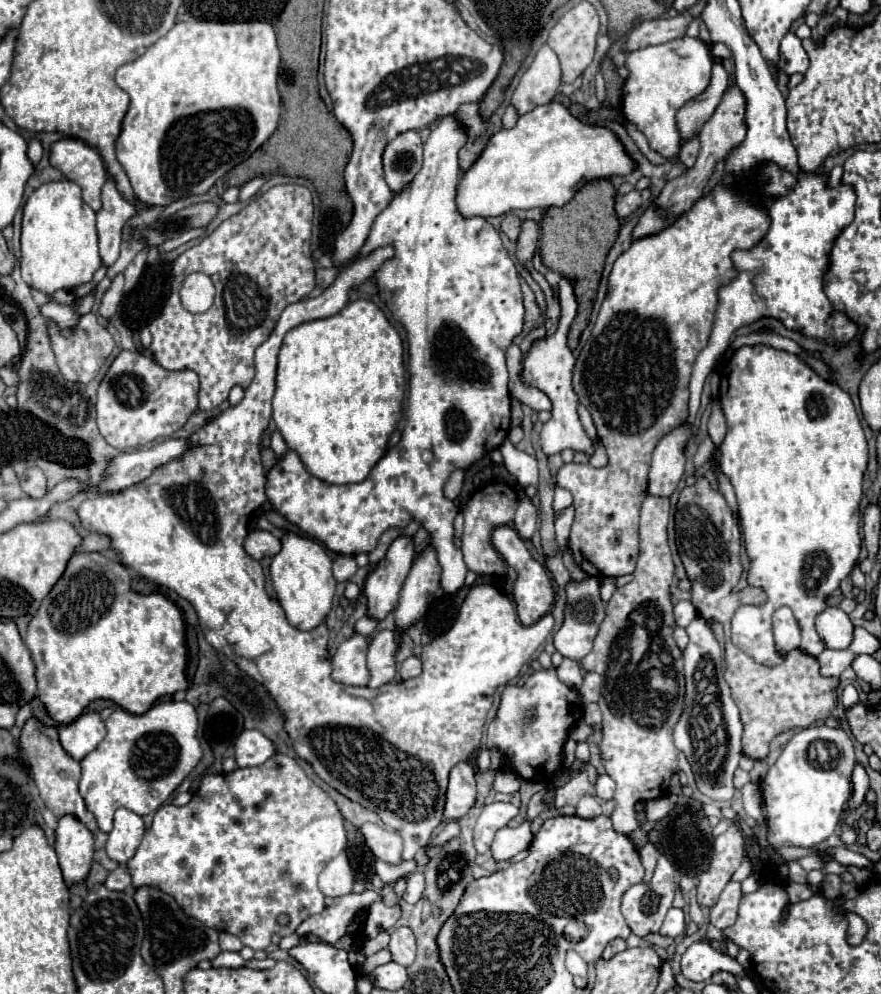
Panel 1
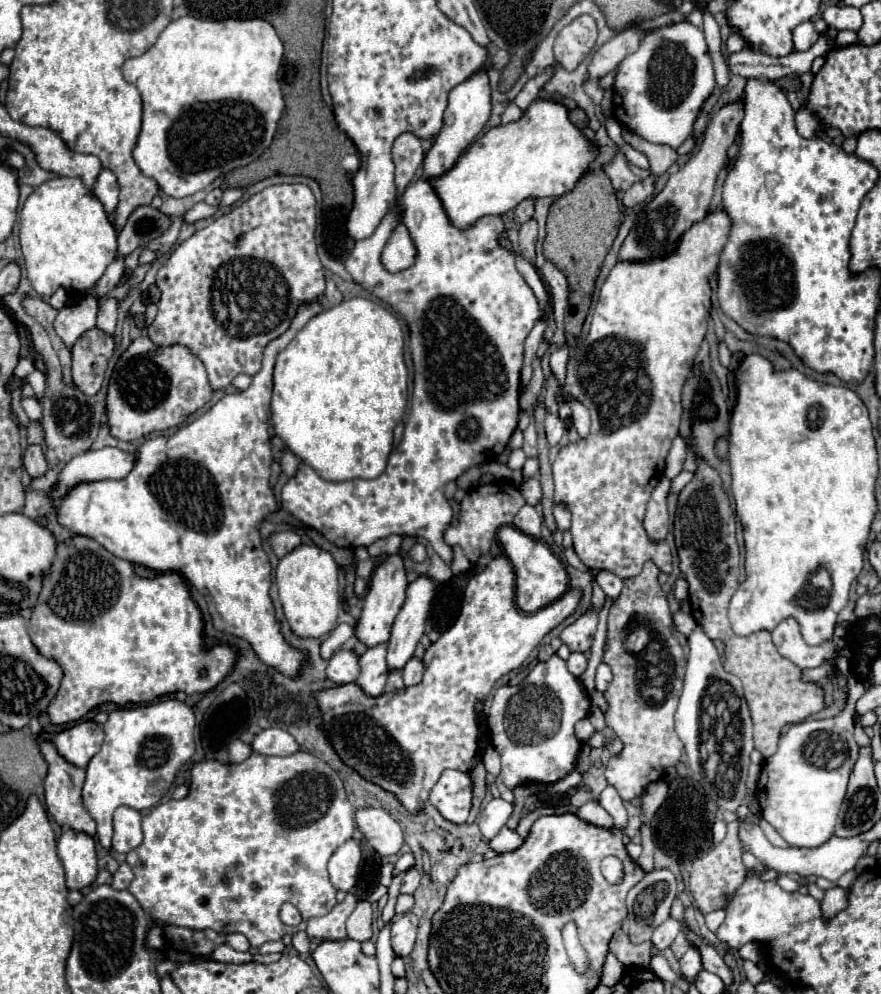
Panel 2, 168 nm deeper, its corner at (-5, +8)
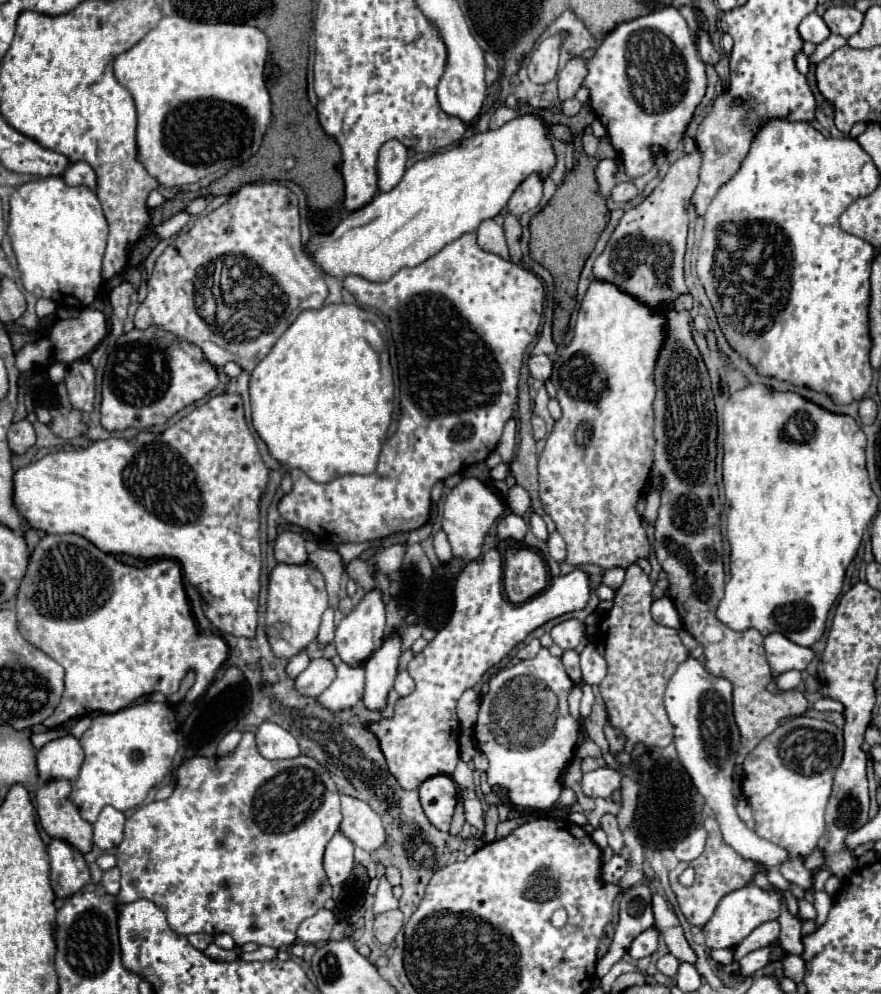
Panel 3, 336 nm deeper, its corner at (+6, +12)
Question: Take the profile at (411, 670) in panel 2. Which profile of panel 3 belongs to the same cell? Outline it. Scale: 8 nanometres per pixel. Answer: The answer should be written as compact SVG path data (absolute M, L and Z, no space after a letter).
M399 672L397 678L395 678L395 690L397 690L397 694L399 696L407 696L407 694L413 692L413 688L415 688L413 678L407 672Z

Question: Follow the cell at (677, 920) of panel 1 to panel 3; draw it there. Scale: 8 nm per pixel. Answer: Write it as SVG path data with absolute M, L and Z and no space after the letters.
M649 928L649 930L641 932L641 934L633 940L633 944L631 944L631 948L629 948L629 956L631 956L633 960L651 956L651 954L657 950L657 936L659 936L657 928Z

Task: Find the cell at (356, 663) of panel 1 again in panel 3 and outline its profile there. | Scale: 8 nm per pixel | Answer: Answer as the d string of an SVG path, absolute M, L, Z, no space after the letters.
M327 658L311 660L309 666L295 678L295 690L301 696L317 698L335 678L335 666Z

